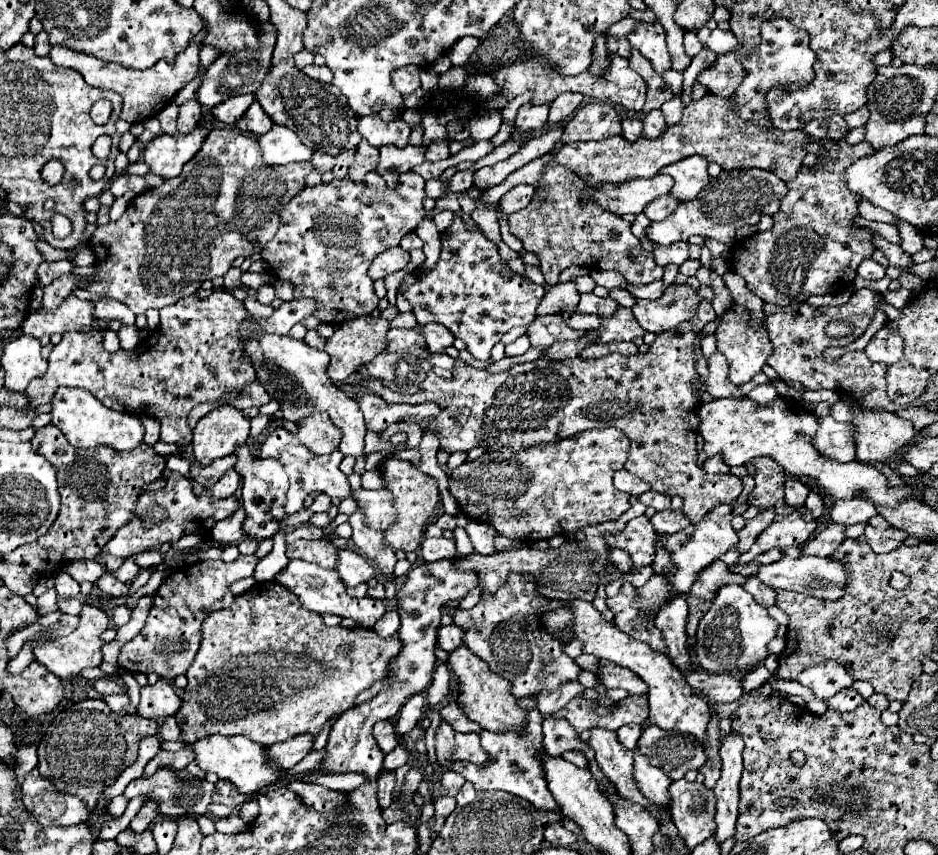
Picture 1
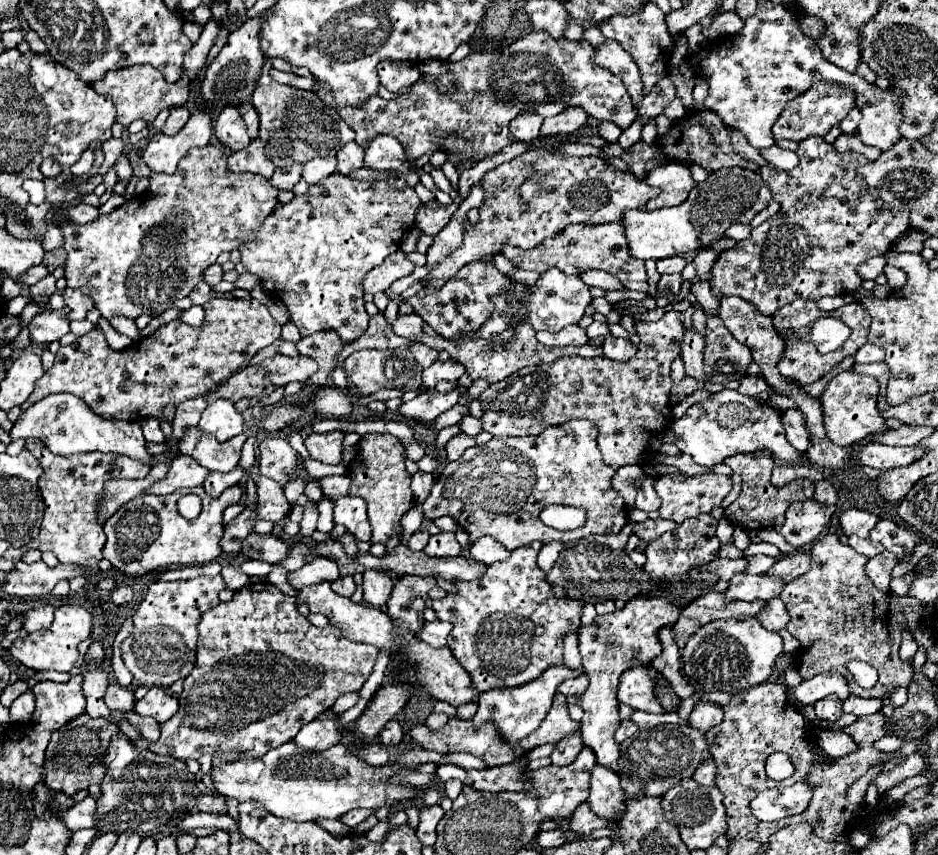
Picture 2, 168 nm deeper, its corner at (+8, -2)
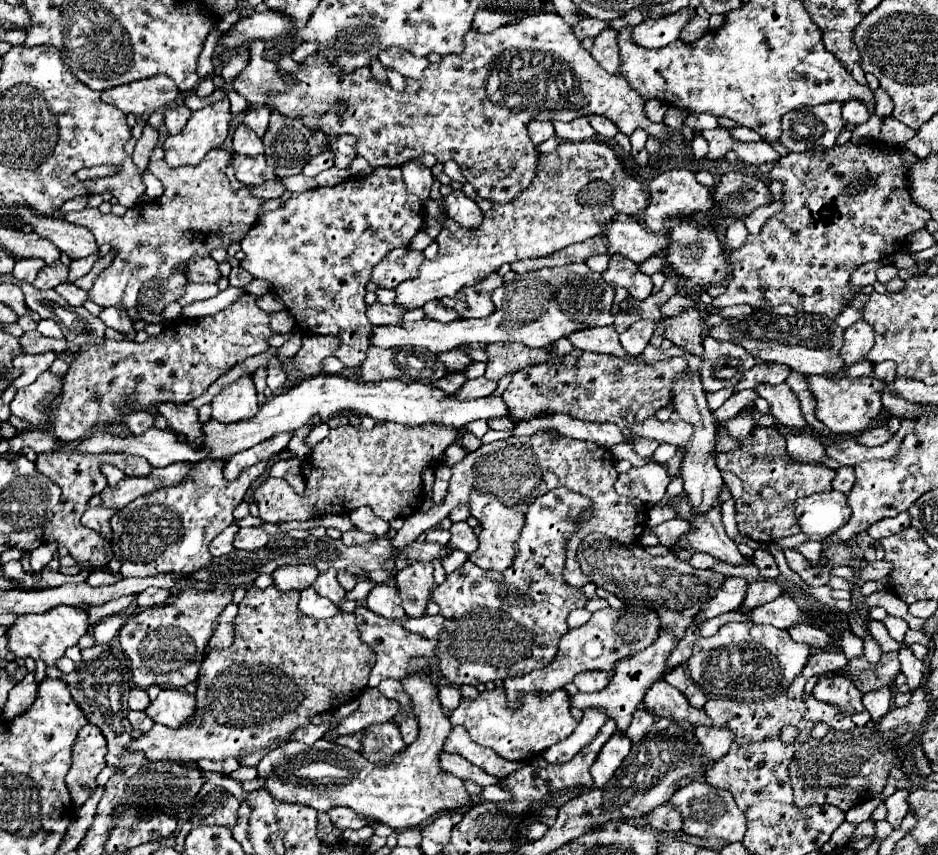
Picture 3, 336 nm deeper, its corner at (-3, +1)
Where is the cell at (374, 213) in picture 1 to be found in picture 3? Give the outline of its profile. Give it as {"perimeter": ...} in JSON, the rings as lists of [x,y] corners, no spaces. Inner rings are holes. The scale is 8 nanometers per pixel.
{"perimeter":[[[377,168],[373,174],[363,178],[349,178],[337,186],[315,188],[309,192],[293,194],[283,206],[273,212],[263,212],[255,226],[241,240],[245,260],[241,266],[273,284],[273,292],[281,296],[285,308],[295,316],[295,326],[301,334],[333,334],[341,338],[341,346],[335,356],[345,364],[347,370],[357,370],[367,348],[371,346],[373,324],[367,318],[367,284],[371,270],[391,250],[409,246],[409,240],[423,228],[423,202],[419,196],[409,194],[401,168]]]}

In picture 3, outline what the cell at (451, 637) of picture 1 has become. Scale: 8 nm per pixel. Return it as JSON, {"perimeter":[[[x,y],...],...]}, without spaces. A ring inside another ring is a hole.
{"perimeter":[[[437,614],[437,616],[421,616],[421,618],[405,618],[403,626],[409,632],[421,634],[425,638],[437,638],[445,628],[445,618],[441,614]]]}

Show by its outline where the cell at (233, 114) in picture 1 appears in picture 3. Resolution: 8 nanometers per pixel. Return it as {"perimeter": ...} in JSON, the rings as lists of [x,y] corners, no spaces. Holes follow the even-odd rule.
{"perimeter":[[[237,124],[233,132],[233,152],[235,154],[263,154],[263,140],[255,136],[245,124]]]}

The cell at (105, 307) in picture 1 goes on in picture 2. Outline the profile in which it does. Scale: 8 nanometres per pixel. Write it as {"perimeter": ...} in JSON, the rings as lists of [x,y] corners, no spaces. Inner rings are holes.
{"perimeter":[[[70,287],[62,291],[62,297],[64,297],[66,307],[70,309],[70,315],[68,315],[70,321],[74,321],[74,319],[82,321],[86,317],[86,313],[94,307],[94,303],[92,303],[92,299],[88,295],[84,295],[82,291],[70,289]]]}

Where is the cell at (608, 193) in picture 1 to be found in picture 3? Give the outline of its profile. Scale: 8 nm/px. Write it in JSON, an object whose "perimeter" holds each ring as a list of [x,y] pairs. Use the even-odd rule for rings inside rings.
{"perimeter":[[[597,140],[561,142],[553,152],[539,154],[537,174],[531,180],[529,188],[519,192],[515,200],[493,202],[493,208],[483,214],[483,222],[477,228],[461,228],[451,218],[443,220],[443,230],[437,236],[439,244],[437,256],[421,264],[417,278],[405,280],[395,288],[397,292],[395,304],[401,304],[403,308],[411,310],[435,298],[443,296],[453,298],[463,286],[471,286],[483,280],[487,274],[499,270],[503,264],[511,264],[523,258],[549,256],[549,252],[557,252],[569,244],[577,244],[591,236],[597,236],[605,230],[605,224],[611,224],[615,214],[639,214],[641,210],[647,208],[649,200],[651,194],[645,190],[643,182],[639,182],[625,170],[623,162],[609,146]]]}

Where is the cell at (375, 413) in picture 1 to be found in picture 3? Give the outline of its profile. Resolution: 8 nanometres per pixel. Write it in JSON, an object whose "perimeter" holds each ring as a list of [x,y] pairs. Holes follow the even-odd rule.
{"perimeter":[[[481,376],[481,378],[475,378],[475,380],[467,380],[453,396],[455,396],[455,400],[477,400],[477,398],[489,396],[495,388],[497,388],[495,382]]]}

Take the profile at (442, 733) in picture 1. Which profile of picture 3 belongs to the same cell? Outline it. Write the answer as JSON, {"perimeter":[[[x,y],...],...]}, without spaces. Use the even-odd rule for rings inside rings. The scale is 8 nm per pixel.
{"perimeter":[[[439,686],[439,700],[441,700],[441,706],[443,706],[447,712],[451,712],[451,710],[455,710],[455,708],[459,706],[461,694],[459,694],[459,690],[453,688],[453,686]]]}

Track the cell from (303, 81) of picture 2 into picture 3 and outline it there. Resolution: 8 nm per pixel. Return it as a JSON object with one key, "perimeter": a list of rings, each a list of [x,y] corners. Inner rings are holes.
{"perimeter":[[[255,40],[249,44],[250,60],[247,68],[233,80],[235,92],[247,98],[251,104],[267,104],[271,100],[271,92],[285,92],[287,80],[281,74],[277,62],[265,60],[262,53],[265,42]]]}

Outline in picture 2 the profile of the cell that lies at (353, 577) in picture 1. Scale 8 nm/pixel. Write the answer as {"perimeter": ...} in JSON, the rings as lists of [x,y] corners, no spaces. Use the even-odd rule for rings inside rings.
{"perimeter":[[[316,557],[310,563],[306,563],[304,567],[288,573],[288,583],[296,591],[300,587],[306,587],[306,585],[314,585],[314,583],[322,583],[322,581],[332,583],[336,579],[340,579],[338,565],[332,559],[326,559],[326,557]]]}

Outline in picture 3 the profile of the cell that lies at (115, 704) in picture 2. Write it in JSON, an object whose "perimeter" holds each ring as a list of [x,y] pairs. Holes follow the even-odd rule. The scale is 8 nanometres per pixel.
{"perimeter":[[[131,688],[127,698],[129,698],[129,710],[145,710],[149,706],[149,702],[151,702],[147,692],[141,690],[141,688]]]}

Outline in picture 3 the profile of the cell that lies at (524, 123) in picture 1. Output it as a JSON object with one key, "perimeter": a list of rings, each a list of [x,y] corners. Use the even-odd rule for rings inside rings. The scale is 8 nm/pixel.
{"perimeter":[[[531,120],[527,124],[527,130],[529,130],[529,138],[531,138],[533,144],[545,142],[547,138],[551,138],[555,134],[555,128],[553,128],[551,120]]]}

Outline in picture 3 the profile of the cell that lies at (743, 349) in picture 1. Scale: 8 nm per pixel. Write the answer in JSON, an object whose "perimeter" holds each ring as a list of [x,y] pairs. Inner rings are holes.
{"perimeter":[[[705,336],[703,348],[705,356],[701,362],[701,382],[705,392],[733,388],[741,376],[755,366],[755,358],[733,342],[721,342]]]}

